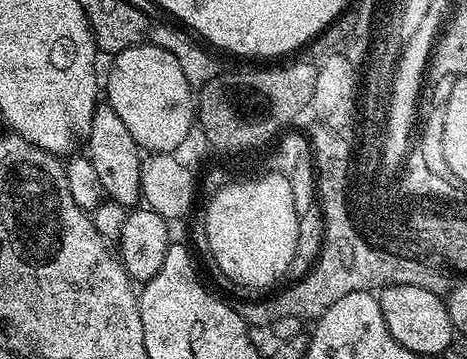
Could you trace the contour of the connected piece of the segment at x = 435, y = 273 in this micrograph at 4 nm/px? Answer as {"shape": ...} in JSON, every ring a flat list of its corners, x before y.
{"shape":[[324,164,324,173,318,177,318,186,324,189,324,198,328,200,326,208,320,208,321,210,326,210,326,214,324,216,324,241,322,242,320,256,316,259,315,266,313,266,313,268,310,269,310,271,308,271,304,277,301,278,301,280,289,283,287,285,289,288,286,289,285,292,280,292,277,294,277,296,270,297,269,300,248,300,245,302,245,304,237,303,235,305,236,313,238,313,240,317,242,317,244,321,248,323,249,328,254,326,266,326,271,321,277,320,278,318,290,318,291,316,305,322,315,322,320,319,322,314,326,314,326,310,330,310,330,306,334,306,334,302,339,302,340,299,346,298,346,294,354,294,355,292,370,292,370,286,375,286,377,290,381,288,389,288,390,286,422,286,422,290,430,290,436,296,441,298,447,297,450,291,450,283,448,284,447,278,443,276,445,273,441,271,439,267,430,264,423,264,420,260,411,260,405,256,395,256,389,252,383,252,381,248,375,248,373,252,370,252,370,250,368,250,368,248,366,248,366,246,360,242,360,236,359,238,354,238,352,231,357,228,357,226,350,226,350,222,353,220,353,218,346,218,346,214,350,211,350,207,348,204,342,204,342,186,350,186,350,172,345,170,345,168,328,168,328,164]]}

